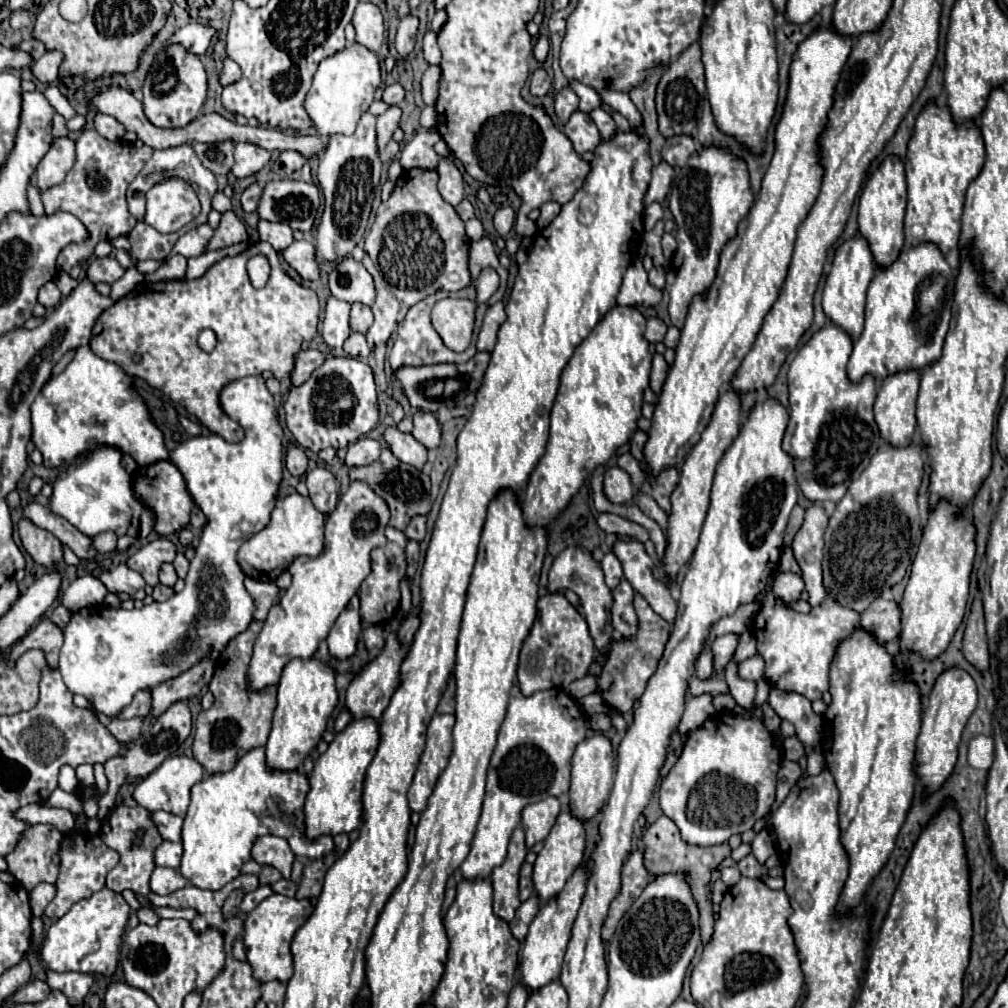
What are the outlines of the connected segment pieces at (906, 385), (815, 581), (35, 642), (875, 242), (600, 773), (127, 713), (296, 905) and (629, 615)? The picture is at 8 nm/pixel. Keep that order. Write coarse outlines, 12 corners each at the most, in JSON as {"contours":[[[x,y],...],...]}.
{"contours":[[[917,372],[889,376],[875,400],[881,438],[909,446],[917,428]],[[823,506],[805,510],[793,538],[809,604],[825,600],[821,578],[823,532]],[[43,618],[11,650],[11,662],[31,648],[57,668],[63,632]],[[889,156],[859,198],[877,268],[903,248],[903,162]],[[605,736],[585,738],[571,758],[569,812],[591,820],[615,778]],[[141,690],[117,718],[147,716],[151,690]],[[271,894],[247,914],[253,978],[287,982],[309,900]],[[623,578],[611,604],[613,628],[631,638],[637,632],[635,590]]]}

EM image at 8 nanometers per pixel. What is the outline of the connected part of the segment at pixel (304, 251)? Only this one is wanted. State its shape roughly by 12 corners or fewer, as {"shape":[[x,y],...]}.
{"shape":[[307,240],[283,250],[285,262],[303,278],[319,280],[315,246]]}

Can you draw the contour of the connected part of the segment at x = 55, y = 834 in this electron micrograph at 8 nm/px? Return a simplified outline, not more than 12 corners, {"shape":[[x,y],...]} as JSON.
{"shape":[[35,824],[5,856],[11,872],[31,892],[55,884],[51,862],[63,834]]}

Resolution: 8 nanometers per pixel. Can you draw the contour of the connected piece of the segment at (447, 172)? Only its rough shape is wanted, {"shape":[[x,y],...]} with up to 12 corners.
{"shape":[[439,160],[439,192],[457,206],[463,200],[463,180],[457,166]]}

